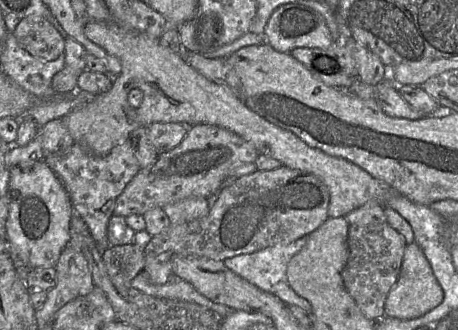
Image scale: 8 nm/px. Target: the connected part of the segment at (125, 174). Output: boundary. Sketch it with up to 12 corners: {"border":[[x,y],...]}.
{"border":[[131,139],[105,156],[44,156],[98,246],[140,171]]}

